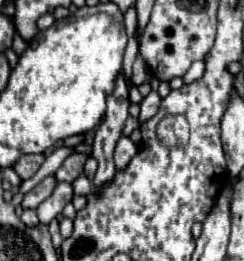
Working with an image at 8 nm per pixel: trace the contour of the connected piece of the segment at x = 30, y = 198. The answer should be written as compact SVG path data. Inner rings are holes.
M47 176L39 186L35 186L31 192L25 194L25 198L21 202L23 208L37 208L43 200L47 200L51 196L51 192L55 190L55 186L57 186L55 176Z

